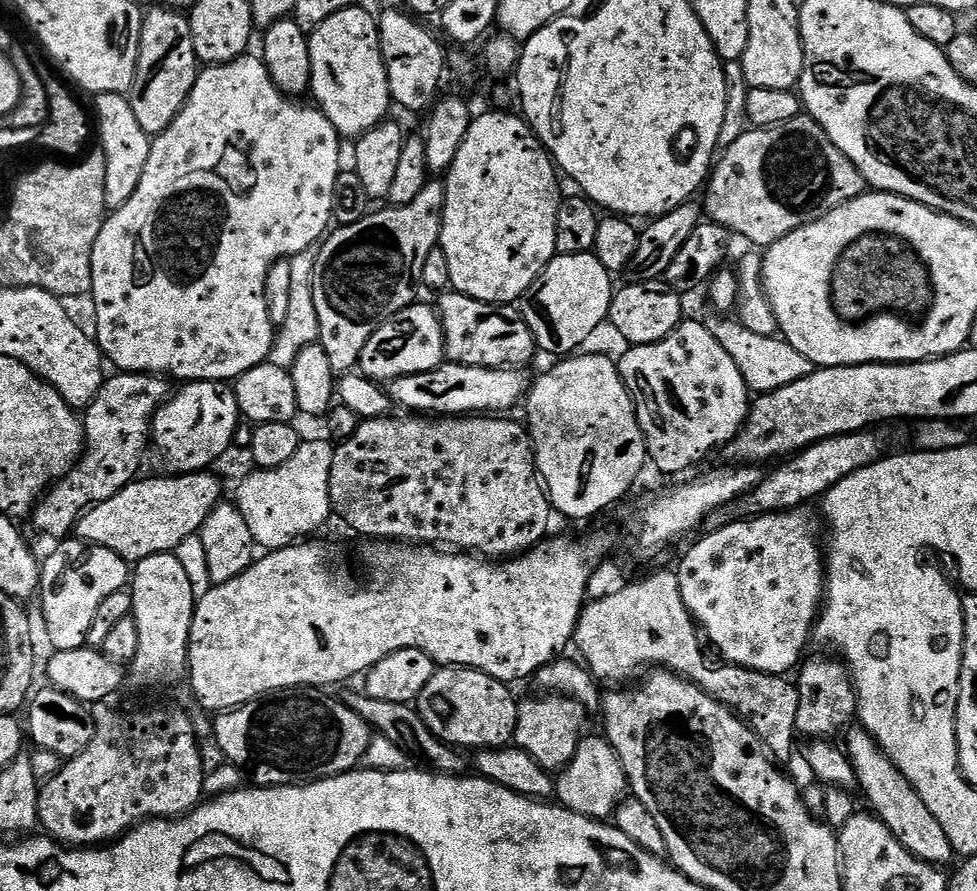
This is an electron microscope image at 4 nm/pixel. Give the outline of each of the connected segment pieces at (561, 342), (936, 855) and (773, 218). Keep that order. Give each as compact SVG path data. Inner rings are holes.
M595 251L586 254L559 254L552 257L542 274L528 288L522 300L526 326L536 339L541 353L553 352L556 358L575 353L608 319L614 287L613 273L598 262ZM576 348L576 349L575 349Z
M862 726L849 727L843 740L847 758L856 771L859 791L864 791L868 799L867 807L892 831L894 838L898 838L898 842L910 850L910 854L925 860L927 864L945 866L950 863L954 853L950 838L946 838L946 830L942 830L942 822L930 814L926 802L918 798L918 790L914 790L912 783L896 769L894 762L880 748L879 742Z
M801 114L782 122L782 126L752 128L734 146L723 149L706 181L702 208L709 221L766 250L786 234L826 218L830 210L838 210L865 191L864 179L854 162L830 142L818 122Z

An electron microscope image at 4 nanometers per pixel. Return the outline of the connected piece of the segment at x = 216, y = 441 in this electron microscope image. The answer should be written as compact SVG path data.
M194 380L183 385L180 393L165 400L152 420L151 439L160 447L164 460L168 463L167 471L172 474L185 472L203 472L211 469L219 455L233 446L236 428L242 423L240 407L235 391L227 383L218 380Z

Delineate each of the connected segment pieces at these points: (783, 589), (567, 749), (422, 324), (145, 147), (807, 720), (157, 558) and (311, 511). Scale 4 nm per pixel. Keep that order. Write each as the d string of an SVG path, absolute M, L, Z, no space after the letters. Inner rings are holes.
M807 507L803 508L794 508L790 512L771 512L769 516L758 516L752 519L748 518L736 518L731 522L724 524L721 528L713 528L707 534L709 536L704 536L700 541L697 542L696 545L693 546L692 549L689 550L688 553L685 554L684 557L680 560L680 568L678 567L678 575L680 577L680 589L682 590L682 602L686 602L686 610L692 615L693 620L696 621L697 625L702 629L703 635L706 637L708 635L708 640L713 644L714 647L720 651L720 656L724 659L724 662L727 662L729 665L738 667L738 668L749 668L750 670L754 670L755 672L761 672L762 674L770 674L771 676L782 676L787 677L789 675L788 671L791 670L792 667L795 669L797 665L801 663L805 659L806 653L804 653L804 647L808 644L808 636L813 635L814 625L822 611L822 605L824 602L824 598L826 595L826 556L822 551L822 532L820 536L820 524L821 521L818 519L816 521L816 516L809 510Z
M536 694L533 700L521 699L514 737L515 747L534 758L546 771L559 773L574 758L584 728L586 709L577 700L555 694ZM581 731L581 732L580 732Z
M417 302L394 314L366 342L366 350L362 350L359 371L369 380L387 382L397 380L406 374L418 374L426 370L435 370L439 364L445 363L444 327L435 307Z
M101 92L95 97L95 100L96 116L100 119L98 148L106 158L106 206L110 210L115 210L126 206L126 202L130 202L130 194L134 194L134 190L138 190L138 182L142 182L142 170L146 170L146 162L150 162L153 137L148 136L146 130L142 130L142 125L138 123L138 118L134 115L132 101L127 95L118 92Z
M816 656L813 660L808 658L799 669L800 680L795 681L800 707L796 731L808 740L828 740L836 738L832 737L836 735L839 737L857 719L856 685L852 682L852 673L843 659L835 659L831 660L828 656Z
M163 552L135 563L130 580L132 615L138 626L139 654L128 668L128 682L136 688L170 686L187 675L190 626L196 597L190 578L175 553Z
M324 440L301 441L289 462L276 468L255 469L243 483L237 485L236 505L250 528L253 543L267 551L288 548L292 543L311 537L332 516L329 494L330 470L335 445Z

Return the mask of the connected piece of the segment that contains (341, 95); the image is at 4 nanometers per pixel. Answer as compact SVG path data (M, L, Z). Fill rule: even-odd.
M363 6L338 10L338 14L330 14L322 26L318 26L308 37L310 46L310 70L312 71L312 87L310 96L321 112L330 118L341 137L359 138L370 131L376 124L385 123L388 107L394 101L388 85L388 71L384 65L384 55L380 49L380 25L375 15L371 16Z

